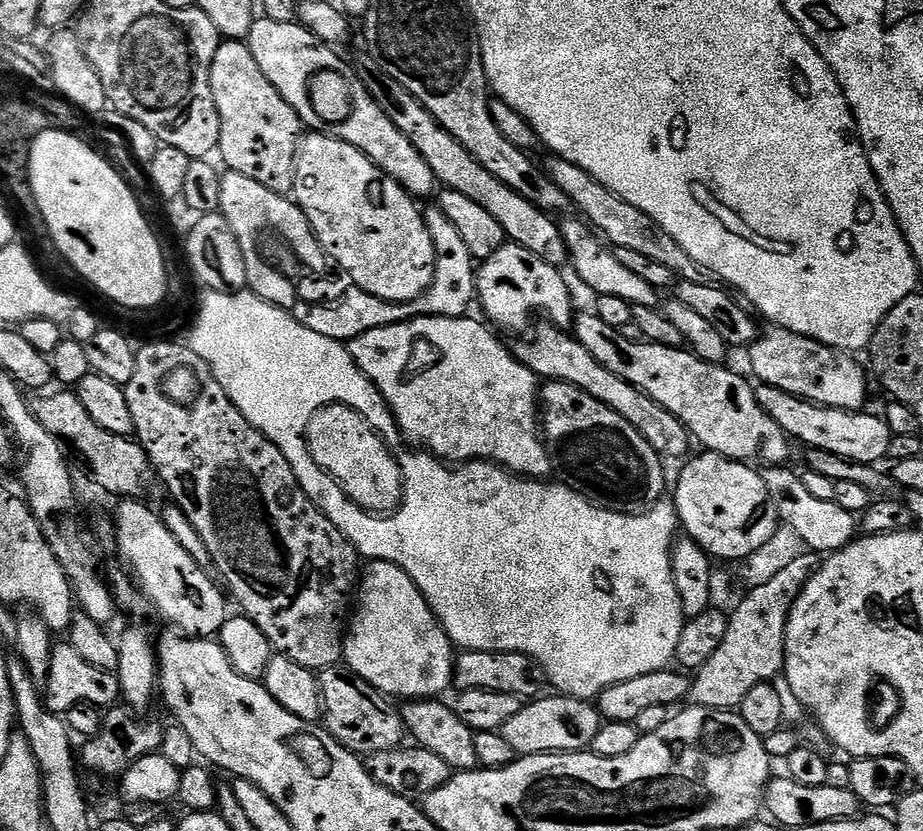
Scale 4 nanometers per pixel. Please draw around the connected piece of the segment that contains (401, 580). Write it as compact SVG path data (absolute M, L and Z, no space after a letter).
M385 560L371 561L363 569L358 580L358 595L354 600L354 611L350 616L350 623L346 628L344 637L343 663L353 672L358 674L370 686L383 692L389 698L401 696L401 701L427 700L439 697L454 684L454 645L449 640L436 613L426 602L418 586L396 564Z

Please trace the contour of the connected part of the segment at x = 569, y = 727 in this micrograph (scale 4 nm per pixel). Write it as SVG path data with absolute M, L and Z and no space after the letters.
M567 694L548 695L541 695L539 698L525 703L524 708L518 710L518 714L514 714L514 718L510 718L510 722L504 724L502 731L506 742L510 742L510 746L514 746L514 750L520 756L543 756L546 752L563 754L565 752L582 752L591 749L594 742L594 734L598 734L602 723L602 717L597 705Z

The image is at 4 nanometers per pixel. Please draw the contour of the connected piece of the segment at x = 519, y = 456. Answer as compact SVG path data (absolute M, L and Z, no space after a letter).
M419 316L417 320L404 320L401 324L382 326L378 330L366 330L366 334L358 334L358 338L347 341L348 353L354 358L354 362L374 382L374 386L382 394L388 404L388 410L392 413L395 427L399 428L405 441L409 445L419 446L427 450L433 456L445 462L471 462L473 460L486 460L501 468L508 469L513 474L519 474L525 478L548 478L554 472L554 461L550 455L550 449L542 439L542 416L538 411L538 377L536 373L528 369L507 348L487 323L479 324L473 318L455 316Z

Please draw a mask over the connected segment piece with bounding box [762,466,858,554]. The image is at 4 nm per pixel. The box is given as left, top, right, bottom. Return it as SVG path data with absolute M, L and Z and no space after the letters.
M768 466L762 475L776 502L776 514L781 525L796 531L798 539L811 551L817 554L831 554L851 544L858 536L858 516L855 512L842 510L835 500L814 498L810 490L806 490L804 477L798 471L791 472L788 466Z

